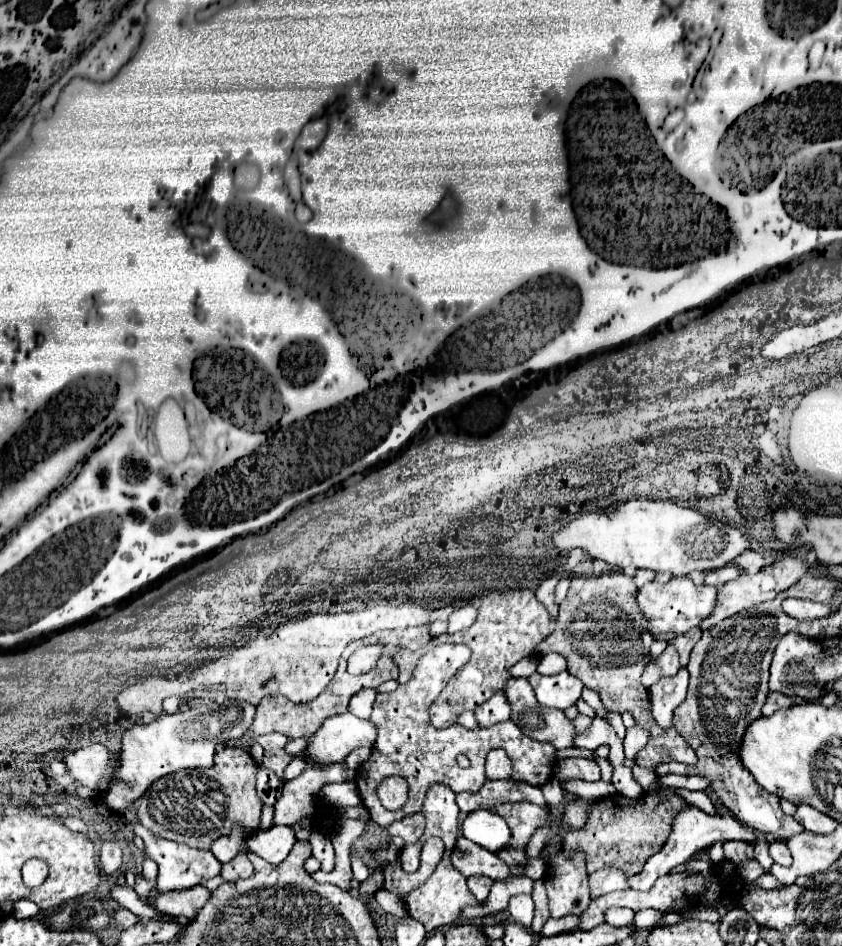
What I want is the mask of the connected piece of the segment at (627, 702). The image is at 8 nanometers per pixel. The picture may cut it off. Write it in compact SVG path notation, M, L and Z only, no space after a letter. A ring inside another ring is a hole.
M611 571L601 577L571 579L567 597L559 605L559 617L557 617L557 627L555 627L553 635L547 641L543 641L533 653L537 657L543 657L547 653L563 655L567 659L567 671L571 675L575 675L577 679L581 679L585 687L599 693L607 713L623 713L627 709L633 715L635 723L639 727L643 727L645 731L649 731L649 743L639 751L635 759L639 767L657 767L659 763L671 763L671 761L693 765L693 763L697 763L698 759L695 751L691 749L691 745L673 727L671 727L671 731L663 731L655 723L655 719L651 719L651 703L649 703L647 689L643 689L643 685L641 685L639 671L643 671L649 663L649 647L653 643L653 637L645 629L647 621L645 621L635 597L637 597L637 587L633 583L633 577L623 571Z

